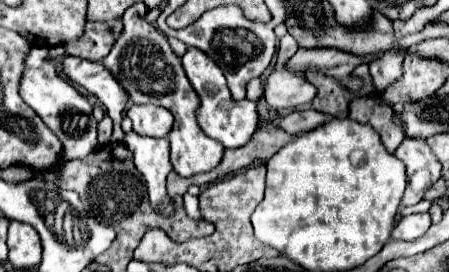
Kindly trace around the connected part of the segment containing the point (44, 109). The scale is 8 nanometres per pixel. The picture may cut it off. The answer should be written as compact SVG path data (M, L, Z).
M30 48L20 84L20 96L60 138L60 142L64 144L66 160L82 158L96 150L96 118L92 116L92 104L76 88L72 88L58 76L56 66L48 60L48 48Z

